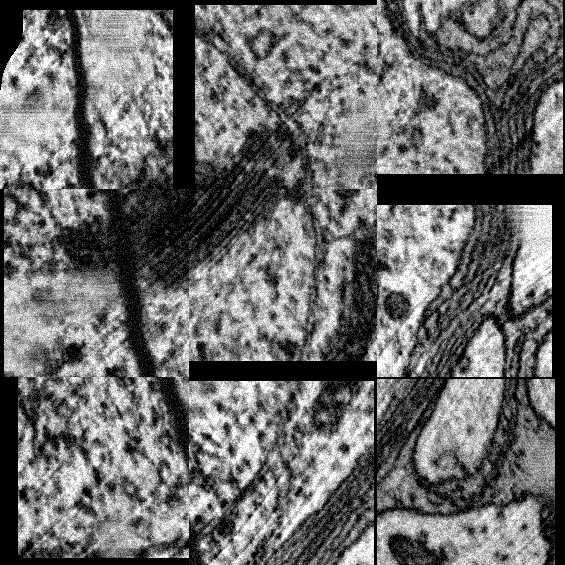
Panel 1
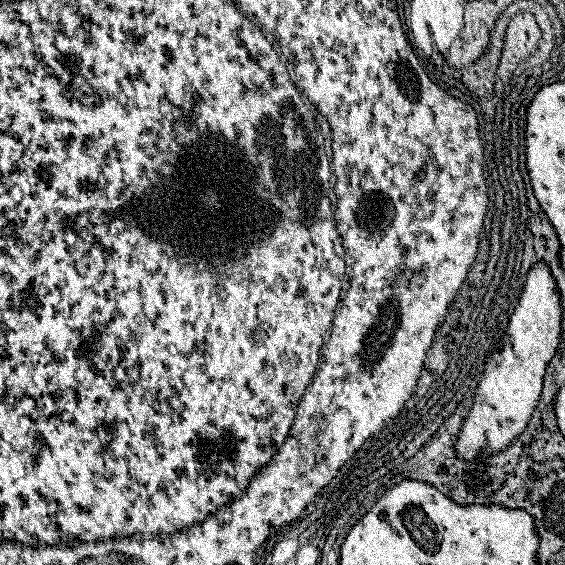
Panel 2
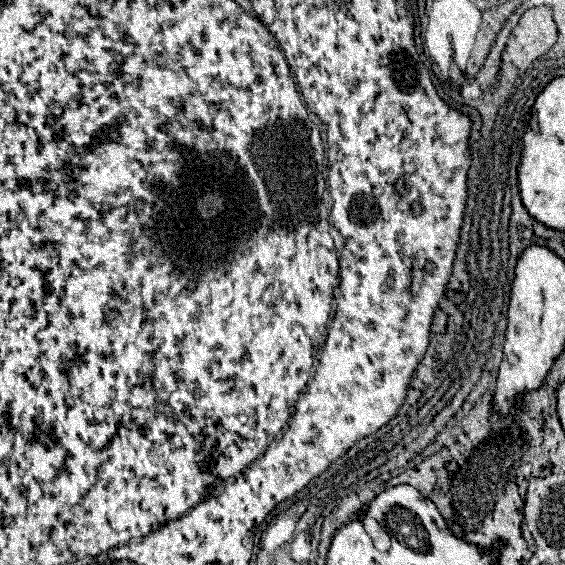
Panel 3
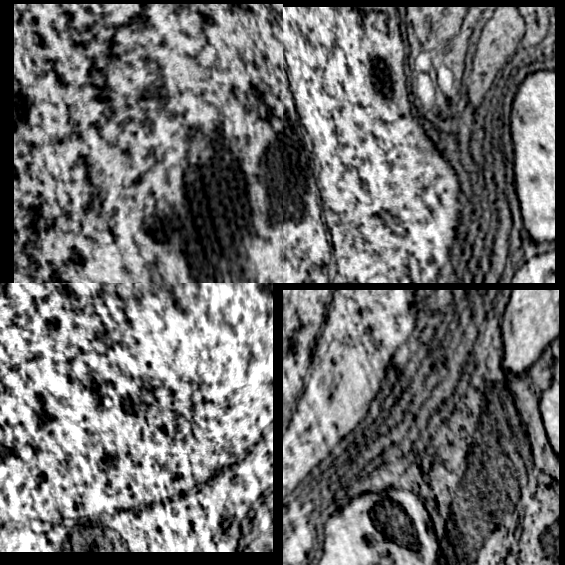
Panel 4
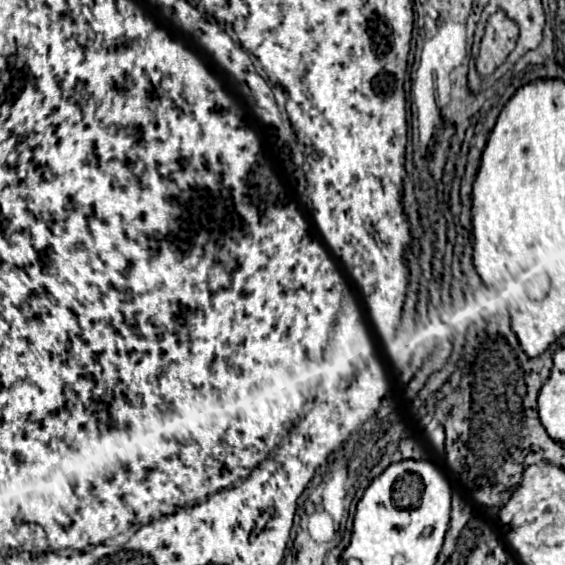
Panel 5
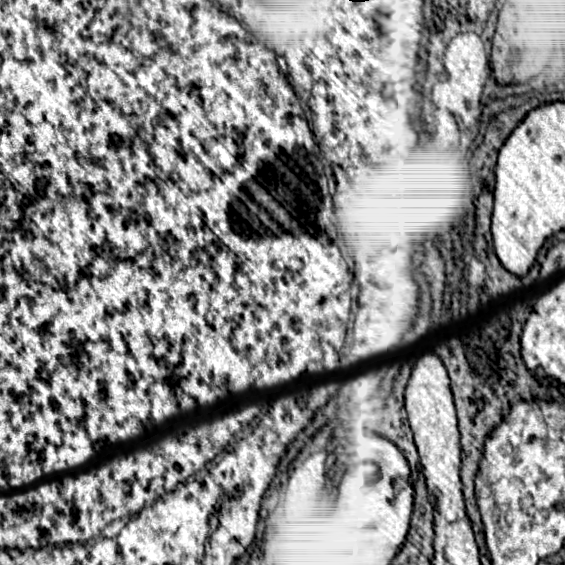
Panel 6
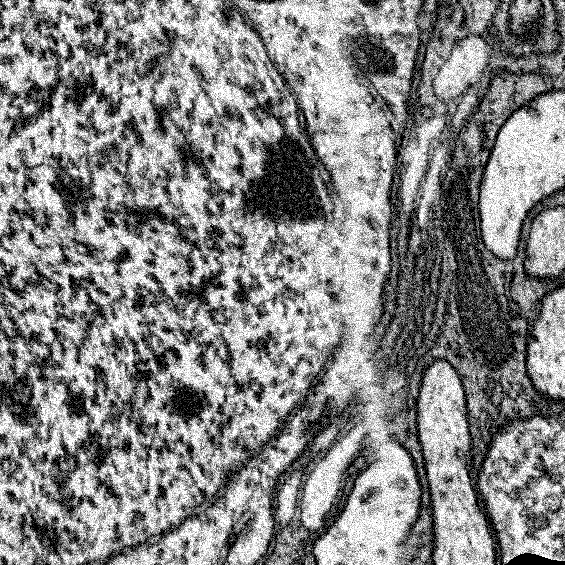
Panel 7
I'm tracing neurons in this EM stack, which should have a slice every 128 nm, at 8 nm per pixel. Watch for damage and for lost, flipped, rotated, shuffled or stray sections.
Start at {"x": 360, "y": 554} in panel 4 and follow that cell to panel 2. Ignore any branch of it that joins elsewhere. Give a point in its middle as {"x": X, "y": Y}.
{"x": 489, "y": 554}

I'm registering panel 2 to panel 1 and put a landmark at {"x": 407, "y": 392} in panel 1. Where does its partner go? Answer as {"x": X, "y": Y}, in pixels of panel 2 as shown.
{"x": 432, "y": 393}

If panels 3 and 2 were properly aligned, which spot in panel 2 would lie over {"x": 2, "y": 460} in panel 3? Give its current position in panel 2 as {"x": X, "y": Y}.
{"x": 11, "y": 440}

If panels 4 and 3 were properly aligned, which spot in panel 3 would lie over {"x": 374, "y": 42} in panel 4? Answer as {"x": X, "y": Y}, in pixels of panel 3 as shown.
{"x": 389, "y": 13}

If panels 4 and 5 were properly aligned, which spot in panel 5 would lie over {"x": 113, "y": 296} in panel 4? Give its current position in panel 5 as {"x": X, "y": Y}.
{"x": 124, "y": 316}

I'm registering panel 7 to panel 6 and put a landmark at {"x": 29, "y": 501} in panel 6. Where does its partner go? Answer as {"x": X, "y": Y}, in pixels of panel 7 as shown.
{"x": 47, "y": 531}

